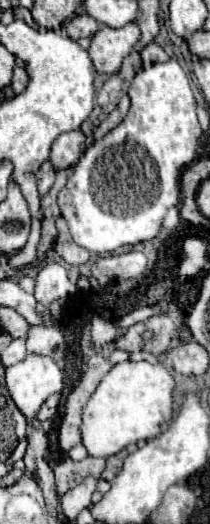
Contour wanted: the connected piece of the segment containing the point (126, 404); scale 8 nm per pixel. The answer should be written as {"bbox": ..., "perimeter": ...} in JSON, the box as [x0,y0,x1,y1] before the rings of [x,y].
{"bbox":[82,360,176,458],"perimeter":[[[128,360],[112,366],[84,408],[82,444],[88,454],[108,458],[130,444],[158,436],[166,422],[172,420],[174,390],[176,378],[162,364]]]}

